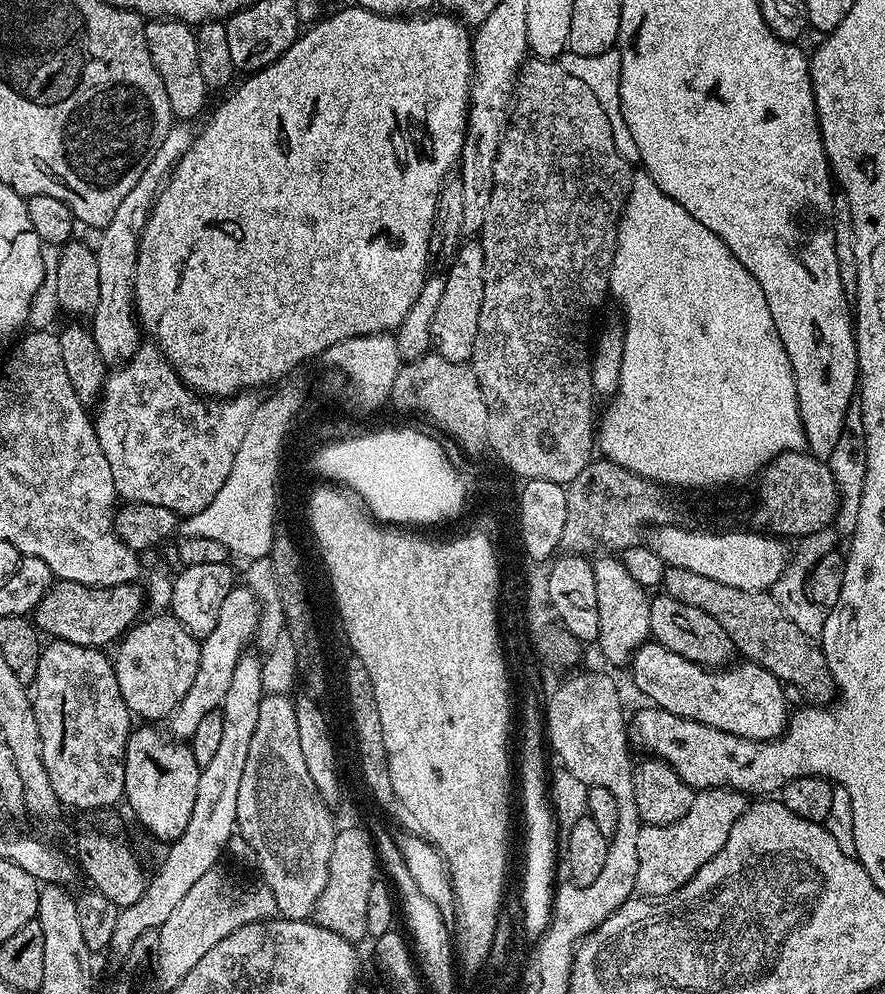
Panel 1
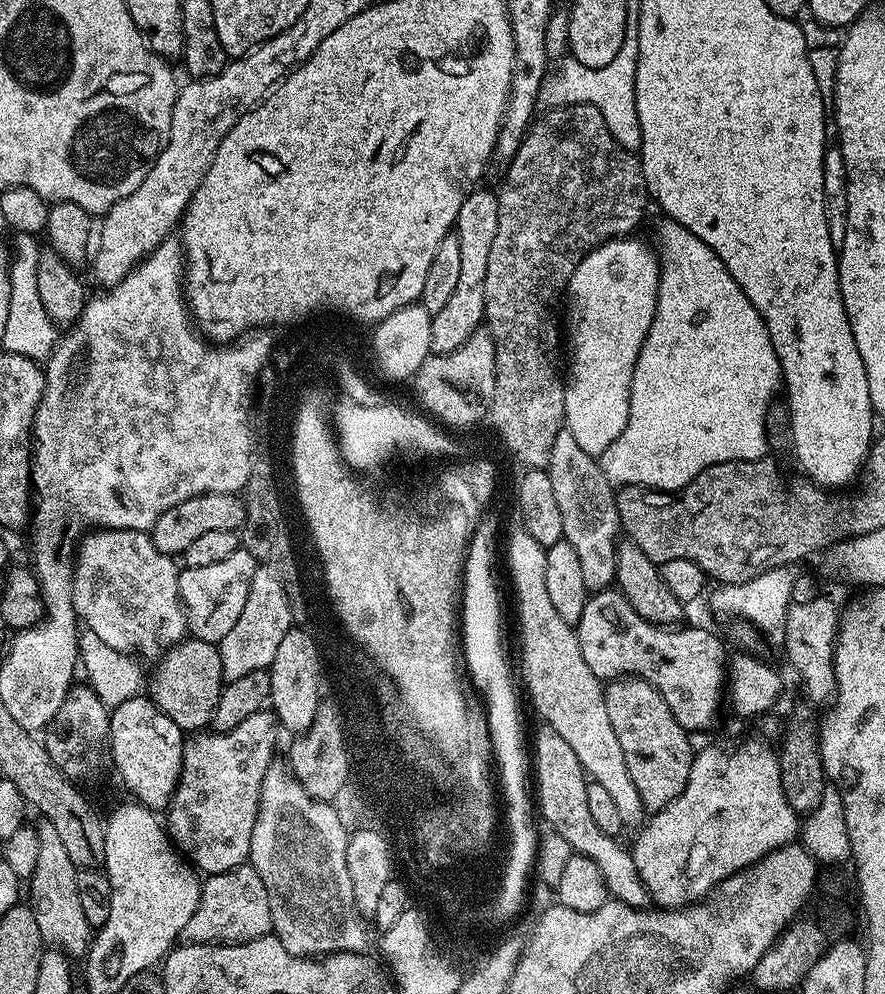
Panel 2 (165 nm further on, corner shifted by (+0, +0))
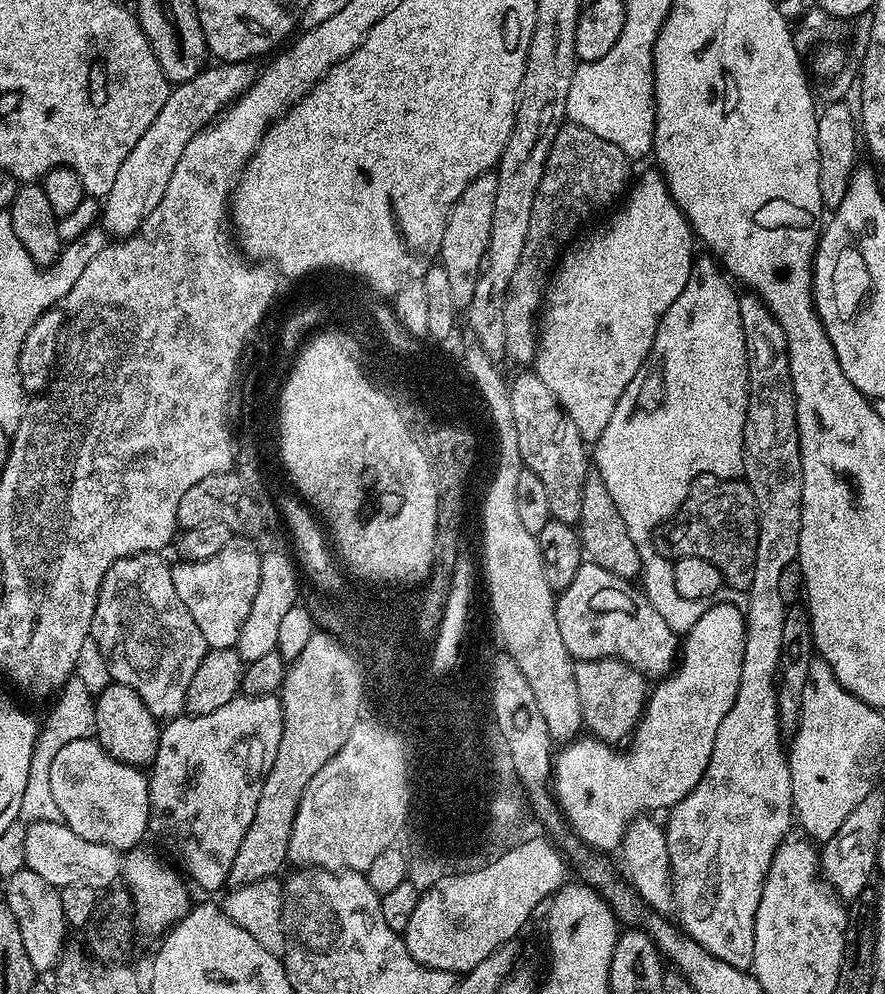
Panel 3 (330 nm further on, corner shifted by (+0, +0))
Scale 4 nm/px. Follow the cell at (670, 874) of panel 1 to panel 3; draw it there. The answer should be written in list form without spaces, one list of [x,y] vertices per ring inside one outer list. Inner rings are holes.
[[[744,294],[740,296],[738,314],[742,318],[742,334],[746,342],[746,366],[748,367],[748,409],[744,417],[744,471],[743,479],[748,481],[750,490],[754,494],[756,503],[756,517],[758,518],[758,546],[756,547],[756,557],[754,558],[754,574],[750,586],[746,589],[748,605],[743,605],[744,613],[744,661],[742,662],[742,674],[738,682],[738,694],[734,698],[734,706],[726,710],[722,722],[718,726],[718,734],[714,734],[714,750],[710,754],[710,762],[704,771],[704,777],[667,813],[666,827],[666,846],[670,854],[670,870],[672,871],[672,898],[675,911],[680,911],[679,923],[683,931],[691,936],[698,946],[705,948],[714,958],[726,962],[735,968],[751,969],[752,959],[754,958],[754,922],[756,921],[756,911],[758,902],[762,898],[762,886],[766,874],[770,870],[770,862],[774,854],[785,840],[789,839],[788,832],[794,828],[794,809],[792,807],[792,783],[790,782],[790,770],[788,769],[788,758],[786,748],[780,745],[782,729],[780,726],[780,715],[776,705],[776,685],[778,683],[778,665],[782,654],[782,626],[786,623],[788,608],[782,602],[782,593],[778,590],[778,578],[782,578],[782,570],[790,566],[798,557],[798,534],[802,530],[802,462],[800,461],[800,435],[798,434],[798,422],[796,421],[796,395],[794,386],[790,378],[790,362],[788,361],[788,339],[782,330],[782,326],[770,314],[770,310],[760,301],[755,294]]]

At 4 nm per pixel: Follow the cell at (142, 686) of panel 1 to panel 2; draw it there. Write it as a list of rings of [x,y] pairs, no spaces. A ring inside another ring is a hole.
[[[185,638],[179,644],[173,644],[153,668],[156,669],[152,672],[150,698],[170,718],[170,722],[177,724],[186,734],[207,729],[226,683],[219,647],[205,640]]]

